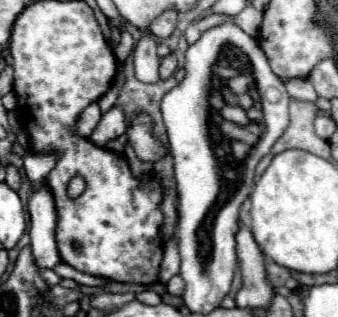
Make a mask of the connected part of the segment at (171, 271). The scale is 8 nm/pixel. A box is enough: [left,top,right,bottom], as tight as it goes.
[159,239,181,283]

